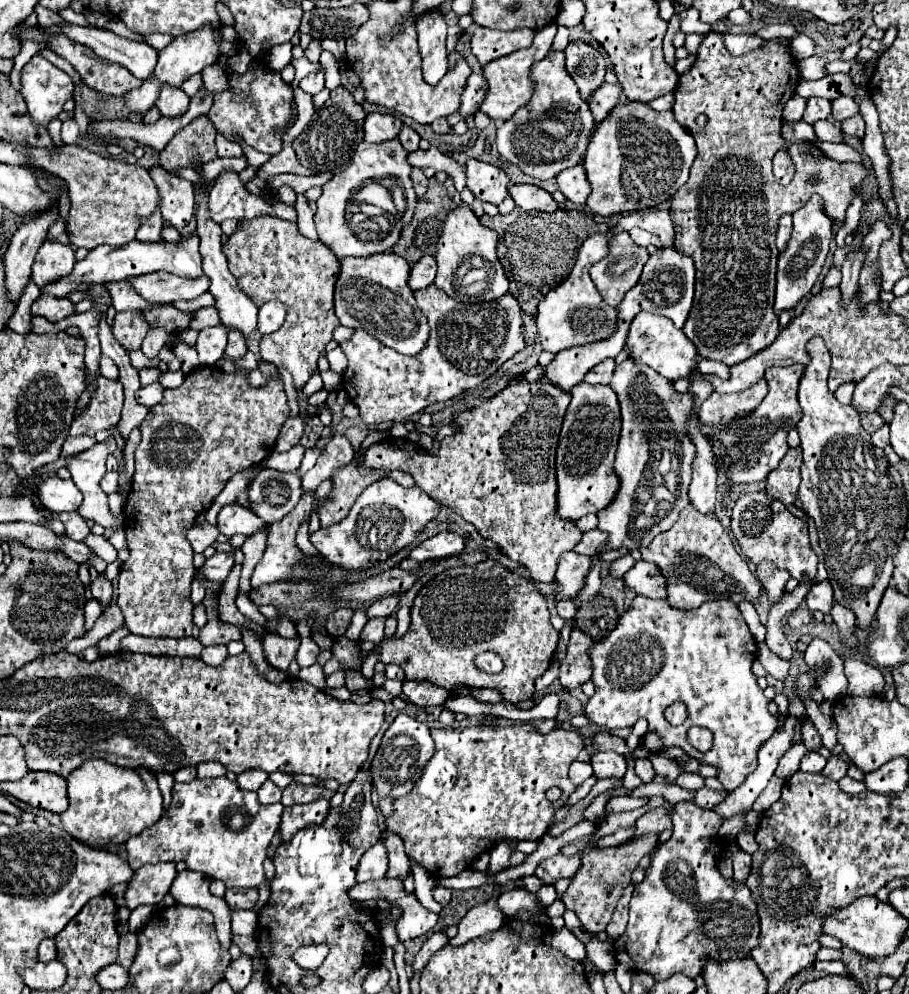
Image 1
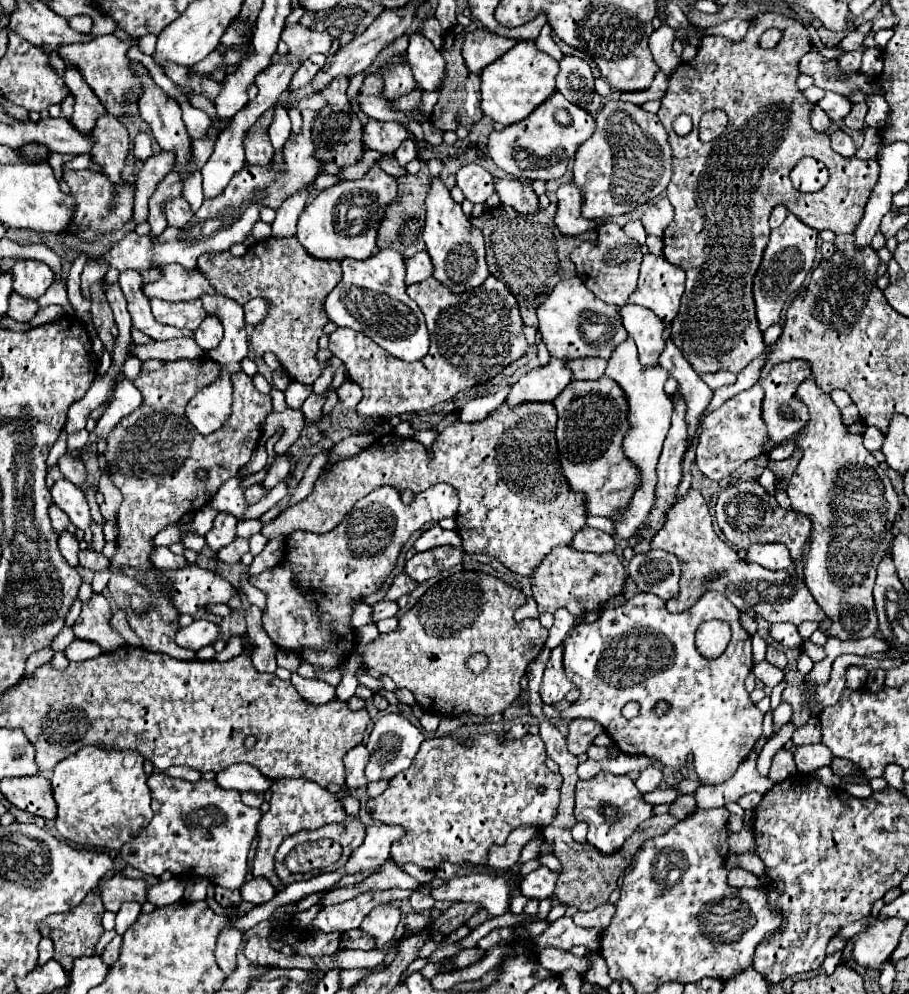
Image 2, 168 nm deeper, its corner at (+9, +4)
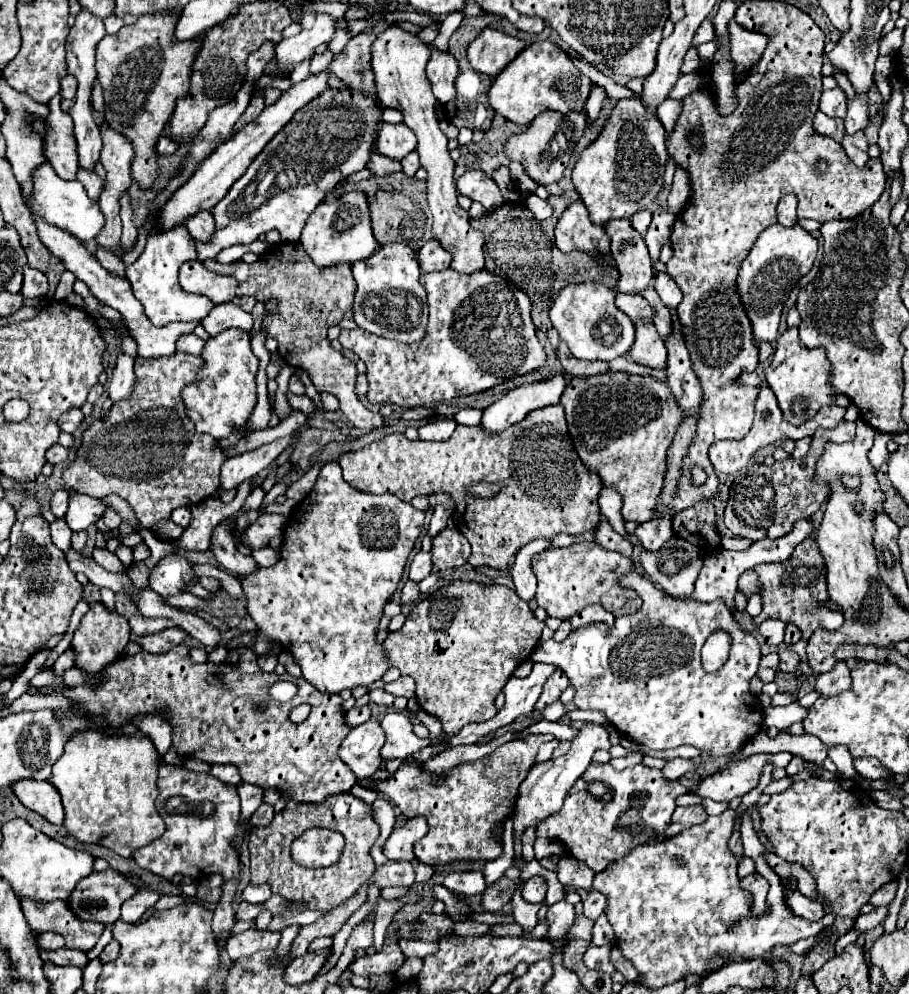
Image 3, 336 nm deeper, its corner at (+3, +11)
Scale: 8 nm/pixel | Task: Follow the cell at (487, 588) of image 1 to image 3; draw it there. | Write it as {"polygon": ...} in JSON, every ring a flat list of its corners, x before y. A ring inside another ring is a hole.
{"polygon":[[455,580,415,604,403,628,391,632,383,642,383,648,391,664,399,668,403,676,411,676,415,680,415,696,421,708,441,720,445,734,455,736,465,724,487,722,497,714,495,696,513,676,513,670,531,656,531,648,535,648,541,638,543,626,545,622,539,622,533,616,527,602,523,602,513,588]]}

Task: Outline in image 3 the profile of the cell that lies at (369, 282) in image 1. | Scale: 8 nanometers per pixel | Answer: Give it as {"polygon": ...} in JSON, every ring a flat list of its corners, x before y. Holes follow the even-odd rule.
{"polygon":[[385,244,371,258,359,260,353,266,353,276,357,282,355,292,355,322,359,328,399,342,419,342,427,328,427,296,425,288,419,284,419,262,415,252,407,244],[405,290,405,292,391,292]]}

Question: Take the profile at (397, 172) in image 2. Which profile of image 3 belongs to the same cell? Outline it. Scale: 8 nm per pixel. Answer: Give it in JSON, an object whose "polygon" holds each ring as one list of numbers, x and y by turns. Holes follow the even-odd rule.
{"polygon":[[363,32,353,36,341,54,329,64,329,70,339,76,343,82,349,82,351,88,363,88,371,96,375,96,373,72,369,68,371,60,371,44,375,40,373,32]]}

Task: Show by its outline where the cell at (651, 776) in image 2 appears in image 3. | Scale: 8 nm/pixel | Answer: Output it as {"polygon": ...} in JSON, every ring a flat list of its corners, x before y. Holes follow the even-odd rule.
{"polygon":[[675,758,675,760,669,760,667,766,663,768,663,774,667,776,667,780,679,780,683,778,685,774,689,772,695,772,697,770,697,764,693,760,685,760,685,758]]}

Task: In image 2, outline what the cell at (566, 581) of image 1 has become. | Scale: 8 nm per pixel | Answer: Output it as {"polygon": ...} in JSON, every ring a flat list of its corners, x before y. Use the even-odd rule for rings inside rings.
{"polygon":[[571,545,555,547,541,561,541,567,537,567,537,571,531,577,531,589,539,613,543,611,555,613,557,607,565,607,575,617,581,615,585,609,587,611,599,609,605,601,619,595,623,591,623,585,625,585,625,567,615,553,601,553,601,555,581,553]]}

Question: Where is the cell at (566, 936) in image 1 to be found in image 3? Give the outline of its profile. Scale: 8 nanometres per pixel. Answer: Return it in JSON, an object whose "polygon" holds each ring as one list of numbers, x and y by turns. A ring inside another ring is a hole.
{"polygon":[[601,914,593,926,593,938,591,938,591,946,609,946,615,942,615,932,611,928,611,924,607,922,607,916]]}

